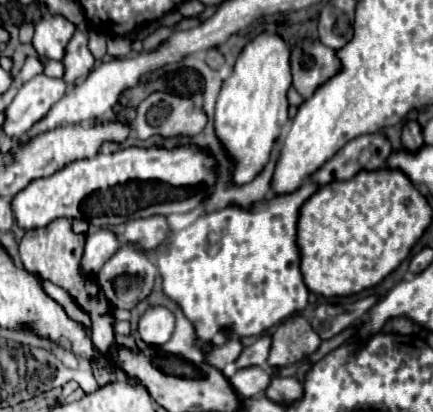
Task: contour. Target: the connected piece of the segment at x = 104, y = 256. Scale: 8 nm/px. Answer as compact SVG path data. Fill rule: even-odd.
M106 229L88 235L80 259L82 275L96 275L100 271L100 265L104 265L104 261L108 261L108 257L112 257L112 253L116 253L120 245L122 241L112 231Z

